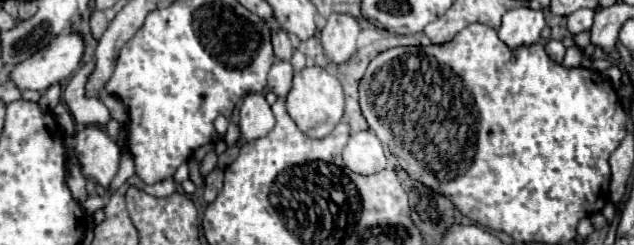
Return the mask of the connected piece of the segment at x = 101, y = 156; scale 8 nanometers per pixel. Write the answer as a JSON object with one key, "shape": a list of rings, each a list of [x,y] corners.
{"shape":[[[89,125],[79,129],[73,137],[65,139],[65,151],[75,155],[85,179],[103,185],[105,189],[109,187],[117,173],[121,151],[101,127]]]}

